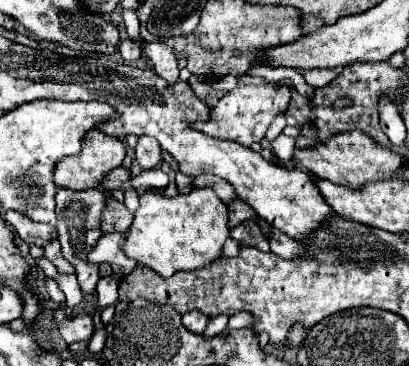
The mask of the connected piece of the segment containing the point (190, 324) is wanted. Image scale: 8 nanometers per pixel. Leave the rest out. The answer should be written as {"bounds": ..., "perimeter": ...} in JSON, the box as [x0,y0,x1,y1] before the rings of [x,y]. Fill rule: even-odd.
{"bounds":[182,311,208,335],"perimeter":[[[188,311],[188,313],[182,315],[182,323],[184,323],[184,327],[186,327],[188,331],[192,331],[192,333],[200,333],[200,335],[202,335],[204,329],[206,329],[208,317],[202,315],[200,311]]]}

